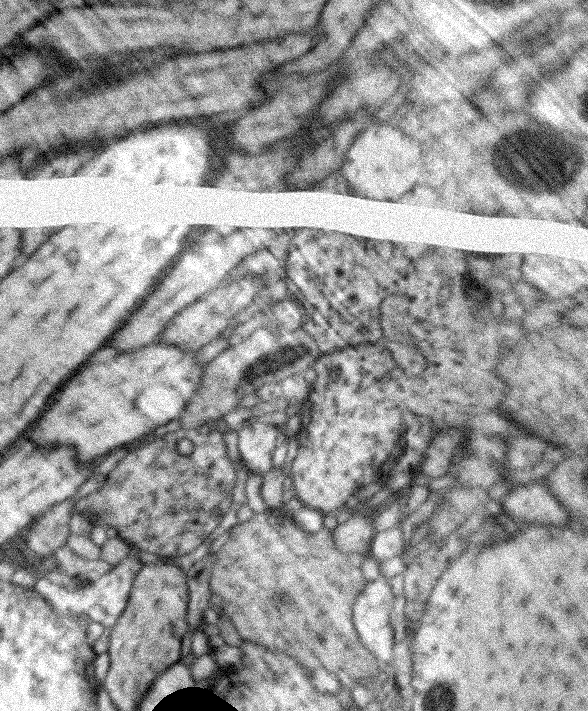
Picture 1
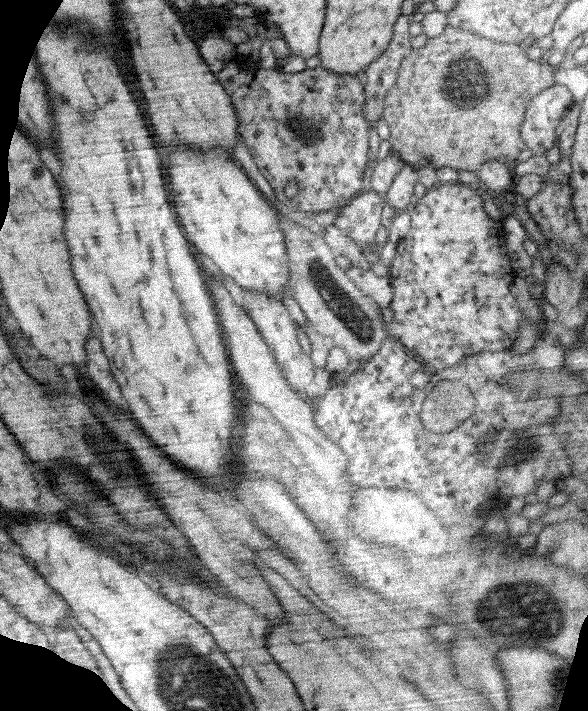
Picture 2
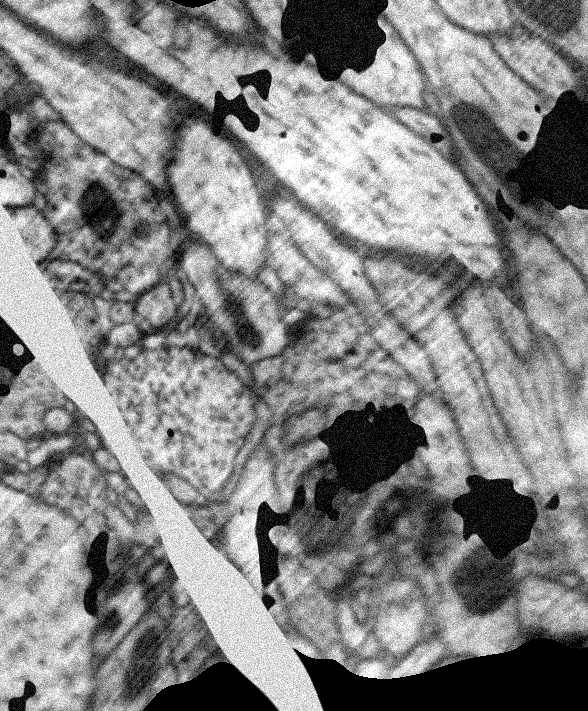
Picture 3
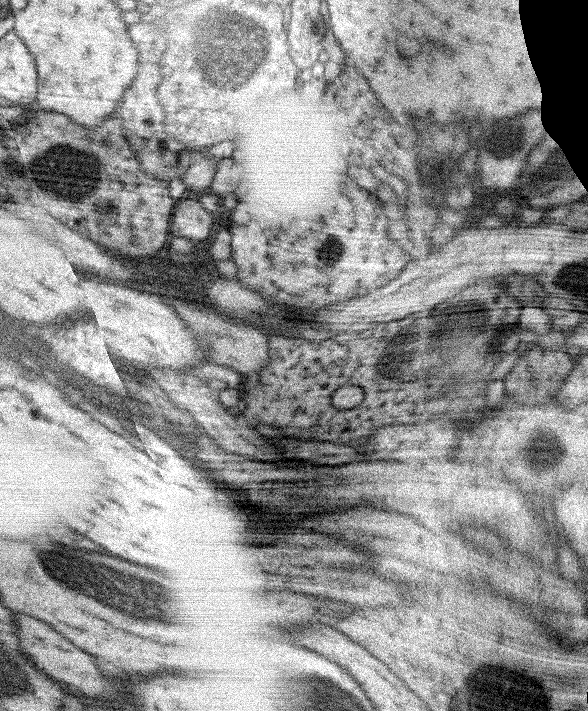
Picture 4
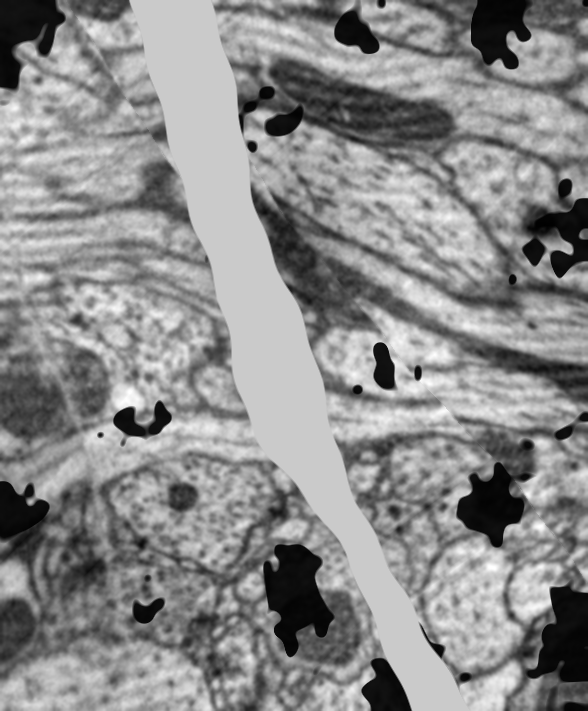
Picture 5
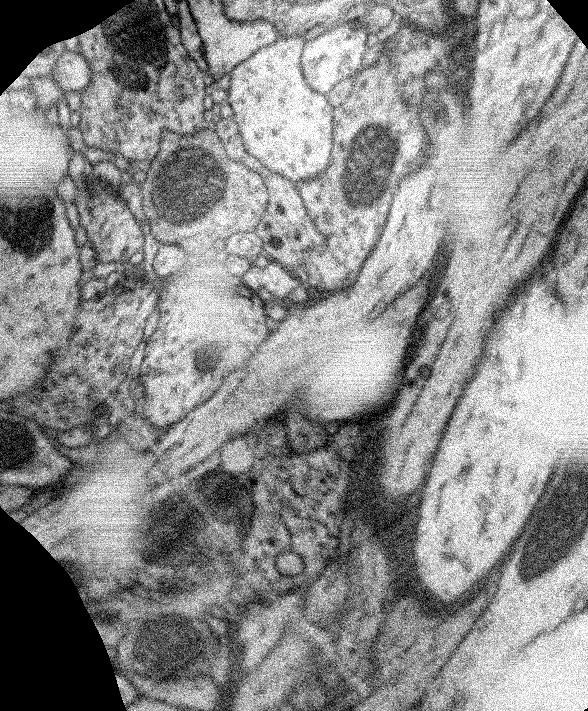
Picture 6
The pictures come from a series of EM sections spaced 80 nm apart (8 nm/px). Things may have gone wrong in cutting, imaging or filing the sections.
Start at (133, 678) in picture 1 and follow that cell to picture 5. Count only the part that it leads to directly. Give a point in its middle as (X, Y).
(463, 607)

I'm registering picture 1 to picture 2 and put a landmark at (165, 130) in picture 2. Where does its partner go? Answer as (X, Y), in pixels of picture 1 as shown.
(34, 439)

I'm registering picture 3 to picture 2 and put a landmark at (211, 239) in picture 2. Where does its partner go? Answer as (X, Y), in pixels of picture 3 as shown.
(228, 167)

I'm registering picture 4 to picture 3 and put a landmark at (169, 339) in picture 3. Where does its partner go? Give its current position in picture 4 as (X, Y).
(224, 236)

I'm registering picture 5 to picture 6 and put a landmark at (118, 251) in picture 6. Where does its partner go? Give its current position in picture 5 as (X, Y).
(228, 646)

